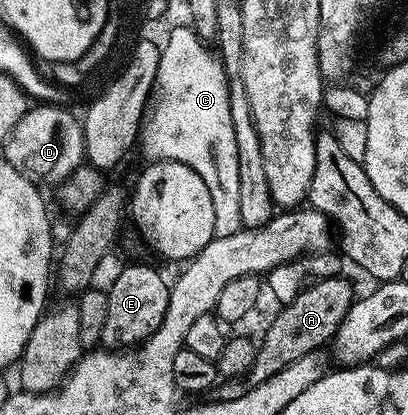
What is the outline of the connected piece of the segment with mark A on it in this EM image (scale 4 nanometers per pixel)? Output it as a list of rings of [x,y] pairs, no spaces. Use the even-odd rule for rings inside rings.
[[[343,277],[322,279],[303,287],[299,295],[293,297],[288,303],[282,304],[271,323],[271,328],[263,335],[263,340],[258,340],[255,348],[255,360],[248,369],[245,382],[223,381],[218,384],[217,393],[219,399],[232,399],[241,397],[248,387],[261,385],[261,381],[269,381],[281,369],[285,369],[293,361],[305,357],[305,353],[313,353],[326,348],[335,338],[341,321],[349,313],[351,304],[357,298],[354,291]]]

